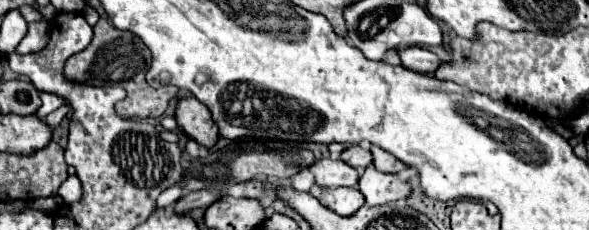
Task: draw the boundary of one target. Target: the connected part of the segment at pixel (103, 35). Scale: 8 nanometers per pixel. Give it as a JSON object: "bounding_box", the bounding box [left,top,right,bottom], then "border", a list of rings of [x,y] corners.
{"bounding_box":[64,17,178,119],"border":[[[102,17],[94,25],[94,37],[90,45],[66,61],[64,75],[66,75],[66,81],[70,83],[82,83],[82,85],[92,85],[92,87],[122,85],[128,95],[124,101],[116,103],[116,113],[126,119],[128,117],[154,119],[166,111],[168,101],[176,97],[178,89],[176,87],[158,87],[158,89],[150,87],[146,83],[148,69],[150,69],[150,51],[146,51],[146,47],[142,47],[142,43],[134,39],[134,35],[126,31],[118,31],[116,27],[112,27],[108,19]]]}

